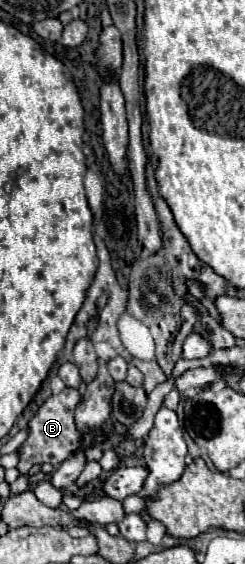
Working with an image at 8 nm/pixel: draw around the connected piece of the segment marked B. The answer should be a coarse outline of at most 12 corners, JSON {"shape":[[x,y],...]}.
{"shape":[[79,390],[49,396],[29,420],[17,470],[57,468],[83,446]]}

